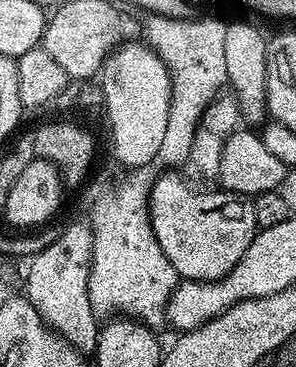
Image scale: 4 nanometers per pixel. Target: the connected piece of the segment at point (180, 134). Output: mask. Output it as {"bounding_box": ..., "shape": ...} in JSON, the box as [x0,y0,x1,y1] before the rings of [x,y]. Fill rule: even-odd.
{"bounding_box":[141,16,227,167],"shape":[[[196,16],[190,21],[173,19],[172,17],[146,18],[141,25],[141,33],[146,44],[150,45],[171,76],[171,106],[169,107],[169,123],[165,123],[165,139],[161,143],[158,155],[164,166],[179,167],[189,155],[189,147],[193,147],[195,132],[203,120],[212,101],[224,92],[227,85],[225,71],[225,31],[227,25],[215,17]]]}

